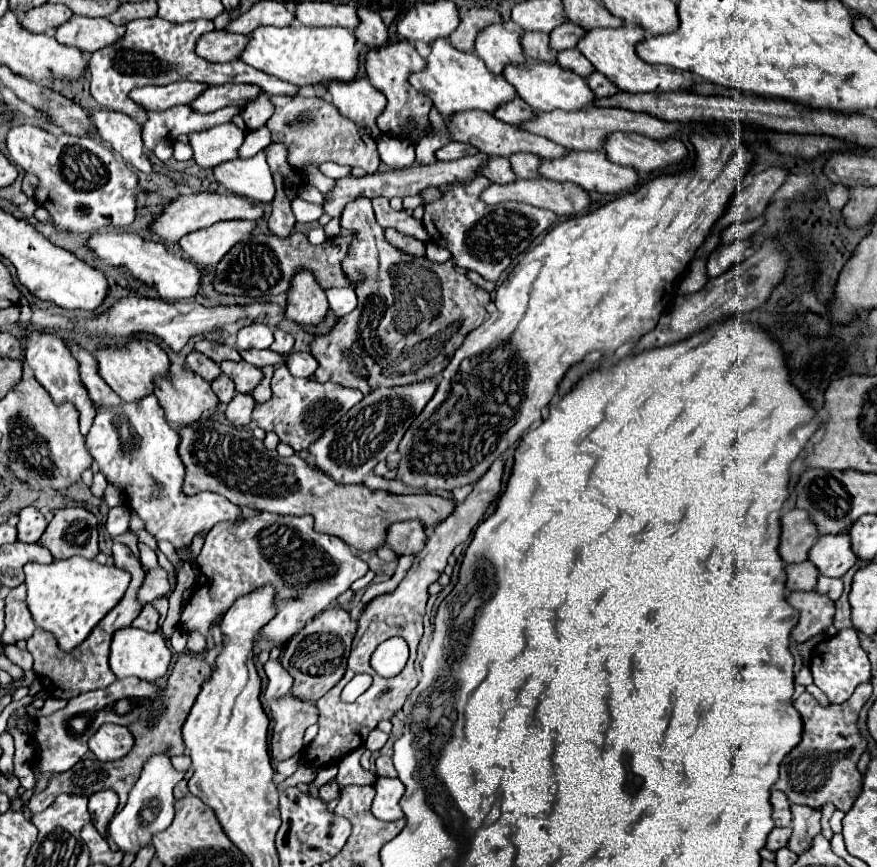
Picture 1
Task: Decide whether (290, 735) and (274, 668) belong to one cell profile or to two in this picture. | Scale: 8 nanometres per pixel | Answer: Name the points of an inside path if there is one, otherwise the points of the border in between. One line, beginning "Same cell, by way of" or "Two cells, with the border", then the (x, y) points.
Two cells, with the border (269, 702), (272, 702), (274, 699), (282, 698), (284, 695), (290, 694), (291, 692)

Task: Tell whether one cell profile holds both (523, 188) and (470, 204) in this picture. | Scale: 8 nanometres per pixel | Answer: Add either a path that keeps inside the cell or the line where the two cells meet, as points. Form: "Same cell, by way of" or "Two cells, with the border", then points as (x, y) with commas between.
Two cells, with the border (491, 183), (480, 195), (480, 199), (484, 203), (492, 205), (506, 201), (527, 203), (534, 205), (534, 207), (549, 209), (559, 219)

